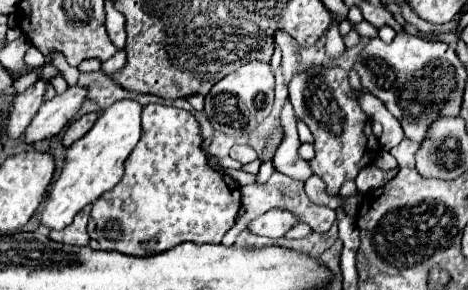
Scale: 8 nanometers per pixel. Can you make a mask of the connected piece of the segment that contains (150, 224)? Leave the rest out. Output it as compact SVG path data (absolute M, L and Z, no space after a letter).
M148 104L142 112L142 138L124 164L122 180L92 204L102 250L150 256L180 242L218 244L240 210L240 184L208 166L198 120L176 106Z

